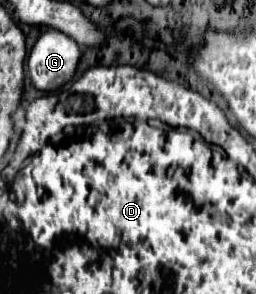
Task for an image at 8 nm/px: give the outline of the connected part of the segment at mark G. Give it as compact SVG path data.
M49 29L35 43L27 67L33 85L41 91L55 91L69 83L77 71L83 51L69 35Z

